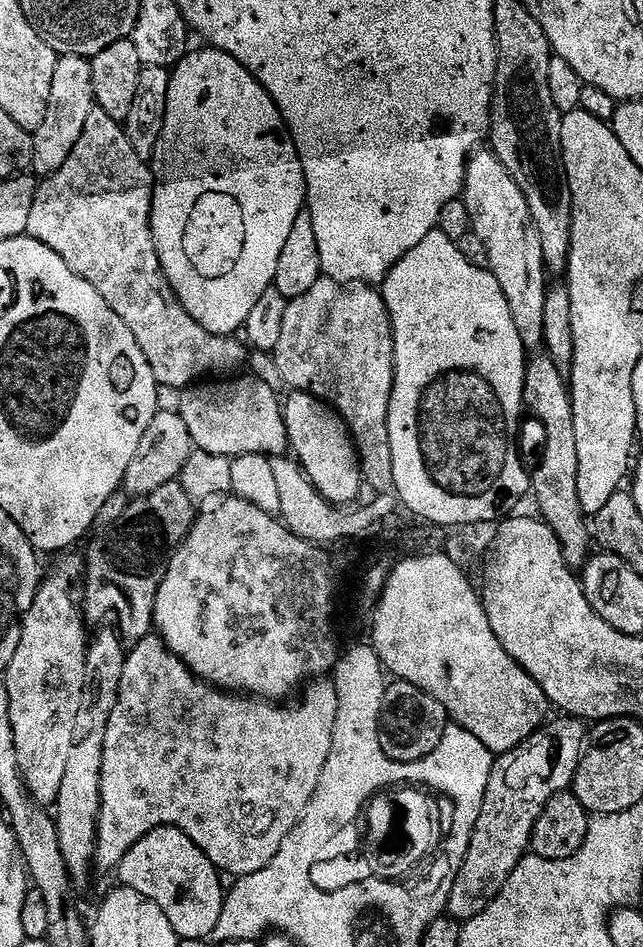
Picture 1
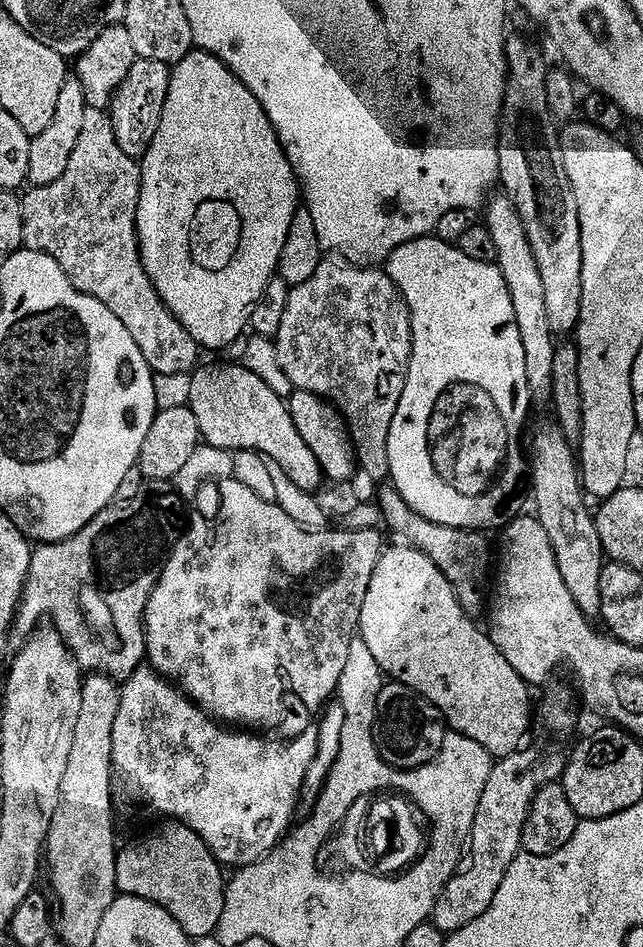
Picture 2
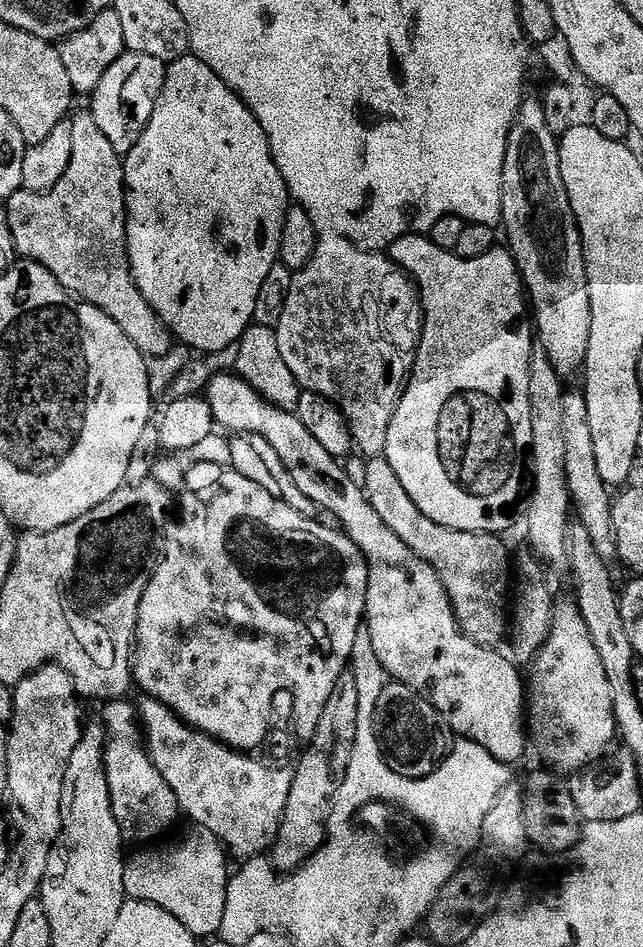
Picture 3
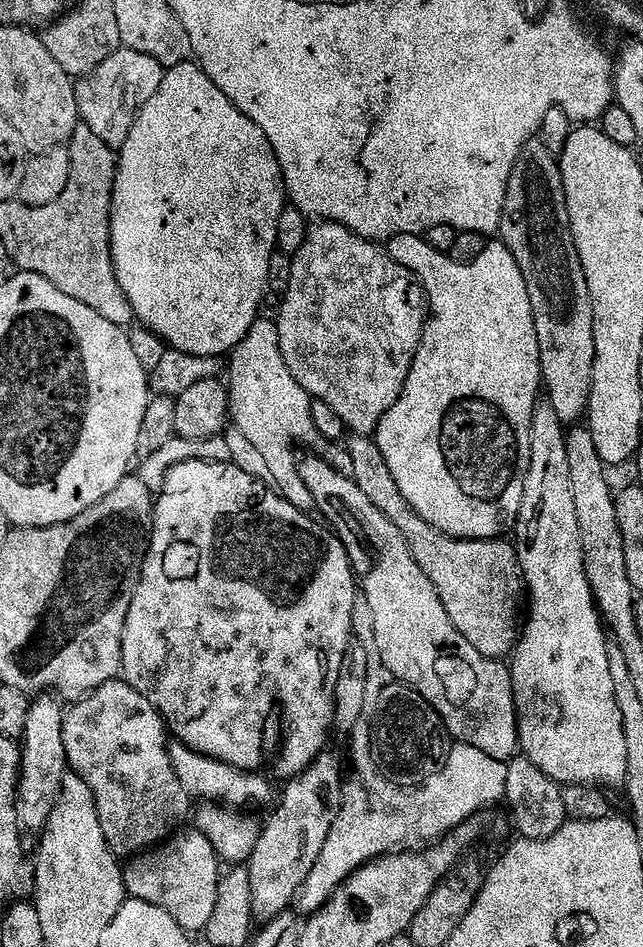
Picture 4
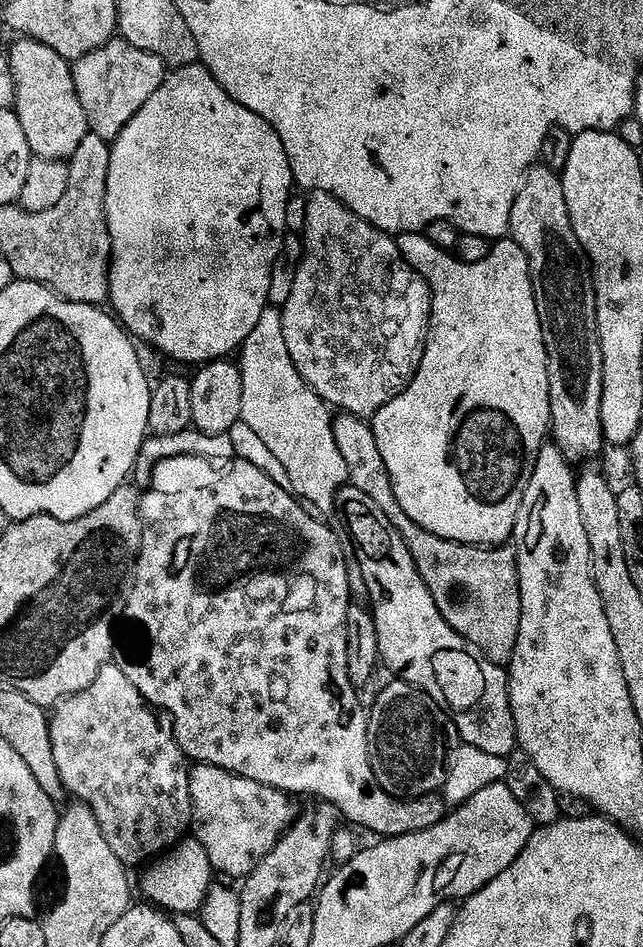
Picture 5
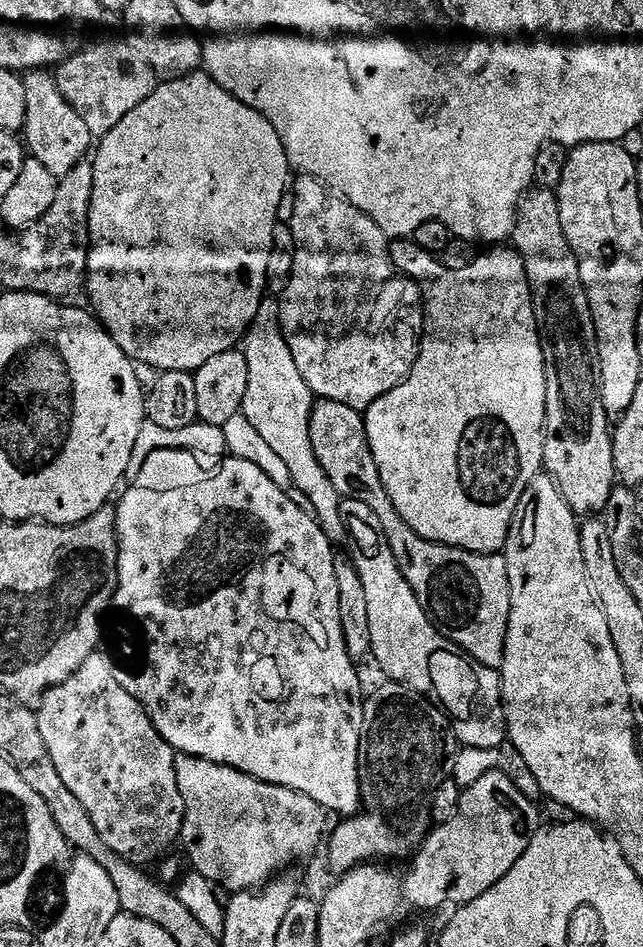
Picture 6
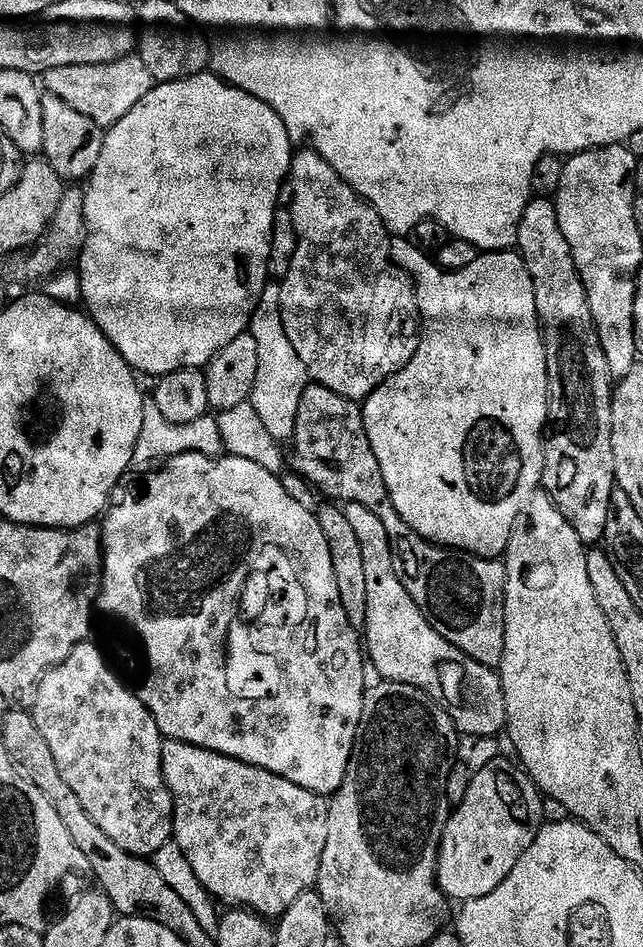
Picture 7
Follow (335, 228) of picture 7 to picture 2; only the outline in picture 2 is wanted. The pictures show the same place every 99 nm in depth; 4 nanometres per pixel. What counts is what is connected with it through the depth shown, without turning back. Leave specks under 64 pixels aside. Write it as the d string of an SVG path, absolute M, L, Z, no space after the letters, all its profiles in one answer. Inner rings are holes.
M324 258L306 282L289 291L286 314L274 341L278 360L293 389L313 392L333 404L348 423L348 433L356 445L358 468L369 473L377 482L387 481L390 426L406 386L408 359L412 357L412 315L387 271L376 266L349 264L340 258Z

